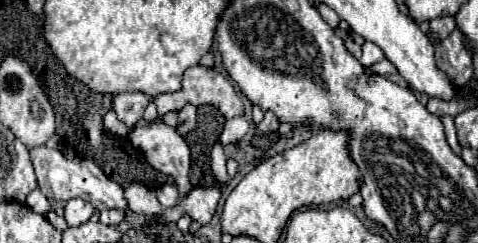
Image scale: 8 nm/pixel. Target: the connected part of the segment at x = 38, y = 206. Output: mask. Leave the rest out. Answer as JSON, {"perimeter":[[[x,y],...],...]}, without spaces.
{"perimeter":[[[35,188],[29,196],[27,196],[27,200],[25,200],[25,204],[33,210],[33,212],[37,212],[37,214],[45,214],[49,208],[51,208],[51,204],[49,204],[49,200],[41,194],[41,190],[39,188]]]}

